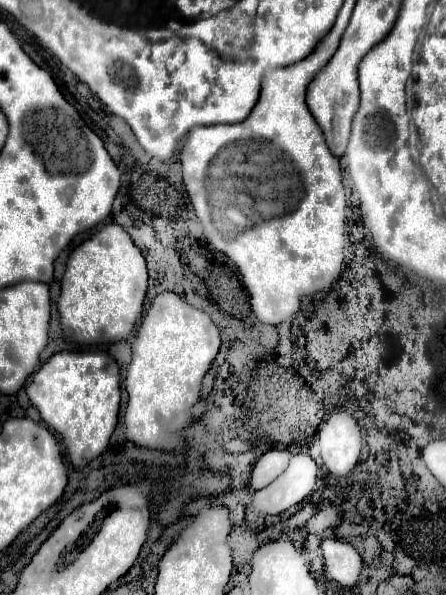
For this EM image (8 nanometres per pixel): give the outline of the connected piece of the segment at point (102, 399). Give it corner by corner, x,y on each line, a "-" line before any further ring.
57,352
35,374
27,386
31,404
39,410
45,424
59,432
69,462
83,470
93,458
105,452
117,426
121,402
121,376
117,362
107,352

